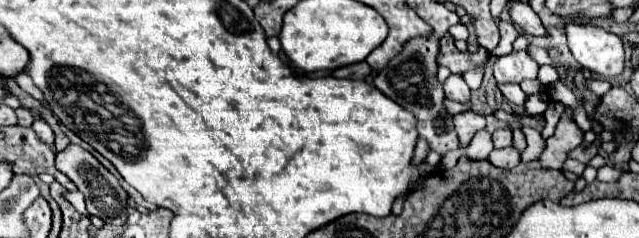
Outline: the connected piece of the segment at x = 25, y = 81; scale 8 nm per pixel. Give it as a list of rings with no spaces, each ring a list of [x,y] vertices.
[[[26,72],[18,74],[18,76],[16,76],[16,82],[18,82],[18,86],[20,86],[24,92],[28,92],[30,96],[34,96],[36,100],[42,100],[42,94],[40,94],[40,90],[34,86],[32,78],[30,78]]]

